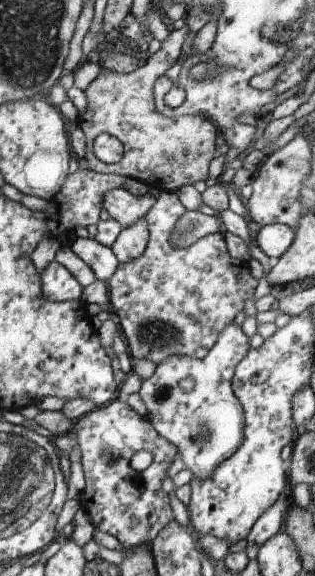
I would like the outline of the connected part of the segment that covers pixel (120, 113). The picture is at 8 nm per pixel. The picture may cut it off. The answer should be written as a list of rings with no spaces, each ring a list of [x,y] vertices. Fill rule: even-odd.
[[[187,27],[170,32],[147,63],[130,73],[103,67],[98,77],[84,90],[87,107],[80,115],[77,125],[86,137],[89,169],[100,174],[135,178],[150,189],[161,192],[177,193],[178,189],[208,179],[209,165],[217,149],[217,129],[213,127],[213,123],[199,114],[167,117],[157,110],[154,101],[154,83],[177,63],[185,51],[183,45],[187,34]],[[101,134],[116,137],[123,144],[124,154],[119,163],[106,164],[94,154],[93,143]]]

